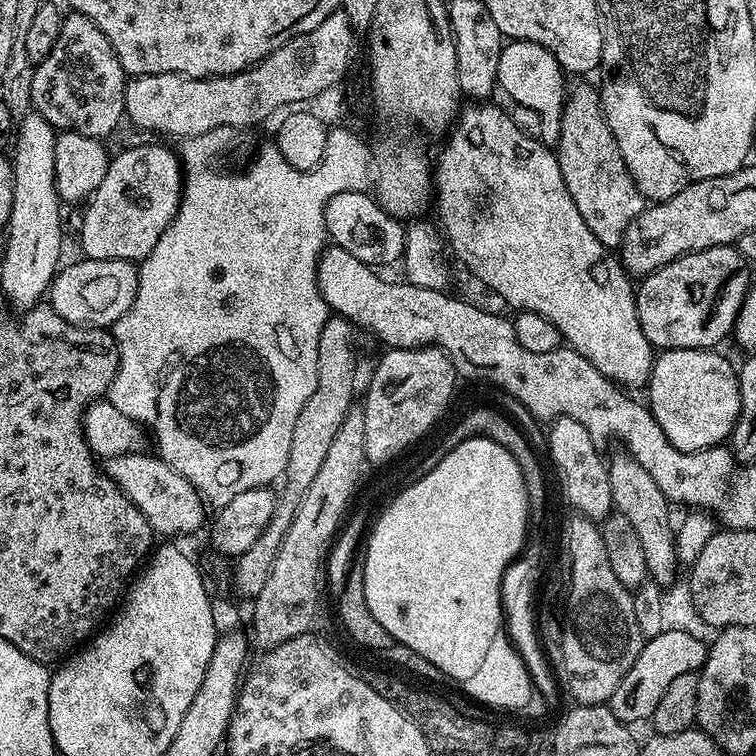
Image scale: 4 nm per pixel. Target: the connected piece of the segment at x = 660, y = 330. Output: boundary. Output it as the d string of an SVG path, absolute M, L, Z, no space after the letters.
M723 244L680 256L639 281L636 293L638 322L653 349L715 349L733 335L736 316L748 293L749 265L735 247Z

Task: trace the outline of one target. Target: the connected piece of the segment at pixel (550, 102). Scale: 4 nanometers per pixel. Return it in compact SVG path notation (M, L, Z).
M529 40L509 41L499 56L499 89L522 107L538 114L538 139L541 144L555 147L561 134L561 116L566 99L565 73L552 54L545 47Z

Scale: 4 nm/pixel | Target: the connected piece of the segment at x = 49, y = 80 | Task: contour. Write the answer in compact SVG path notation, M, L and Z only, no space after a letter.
M80 12L67 13L58 39L46 58L34 66L34 81L31 83L31 102L33 111L46 118L52 128L58 132L76 132L87 137L105 139L107 135L123 121L125 117L125 96L128 78L124 67L110 46L109 39L102 33L96 23L90 21Z

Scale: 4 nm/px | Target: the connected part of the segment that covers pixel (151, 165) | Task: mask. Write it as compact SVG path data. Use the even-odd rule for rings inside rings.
M136 144L126 148L108 161L106 178L98 185L98 190L88 197L83 205L84 217L80 220L80 248L90 259L124 259L139 262L146 259L158 246L158 238L176 217L180 205L180 193L186 181L179 155L160 144Z

